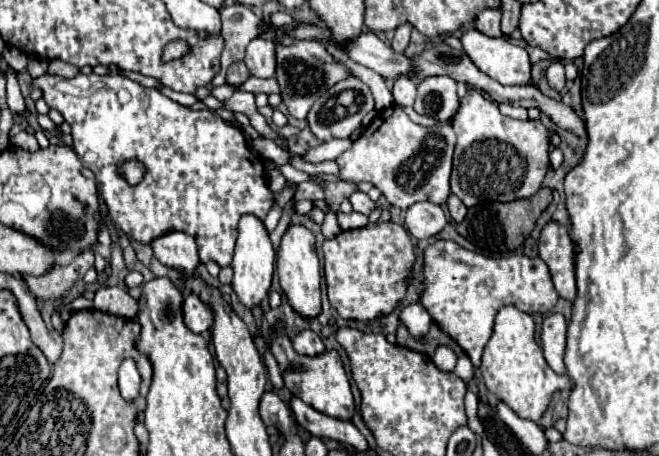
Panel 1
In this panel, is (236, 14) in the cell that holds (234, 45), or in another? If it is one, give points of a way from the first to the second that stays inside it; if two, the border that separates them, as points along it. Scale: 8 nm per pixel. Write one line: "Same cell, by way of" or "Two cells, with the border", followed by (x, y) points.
Same cell, by way of (227, 30)

